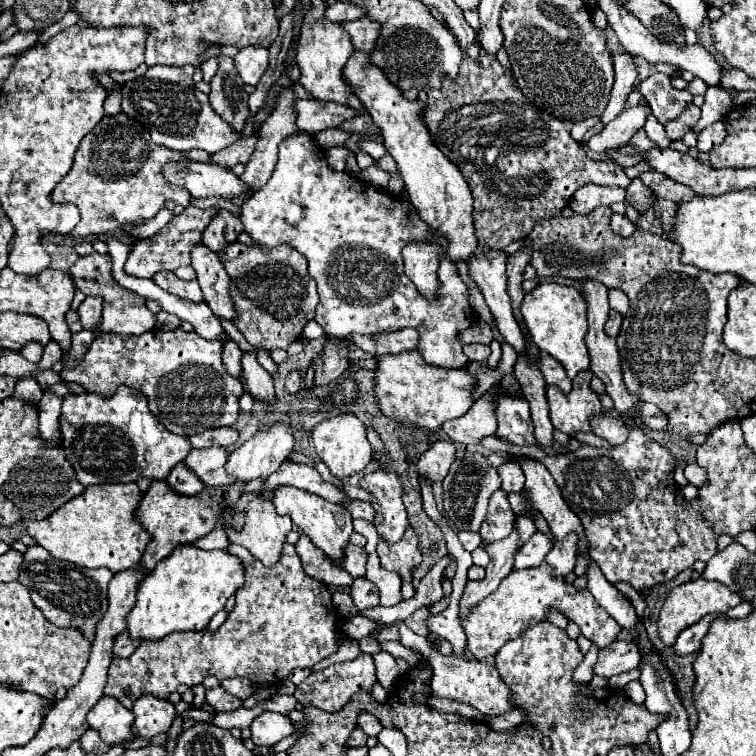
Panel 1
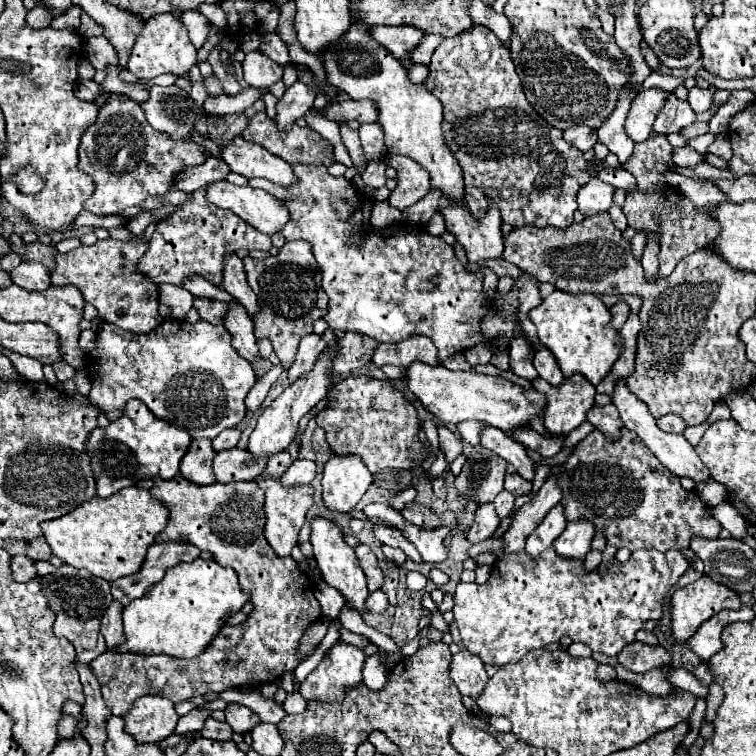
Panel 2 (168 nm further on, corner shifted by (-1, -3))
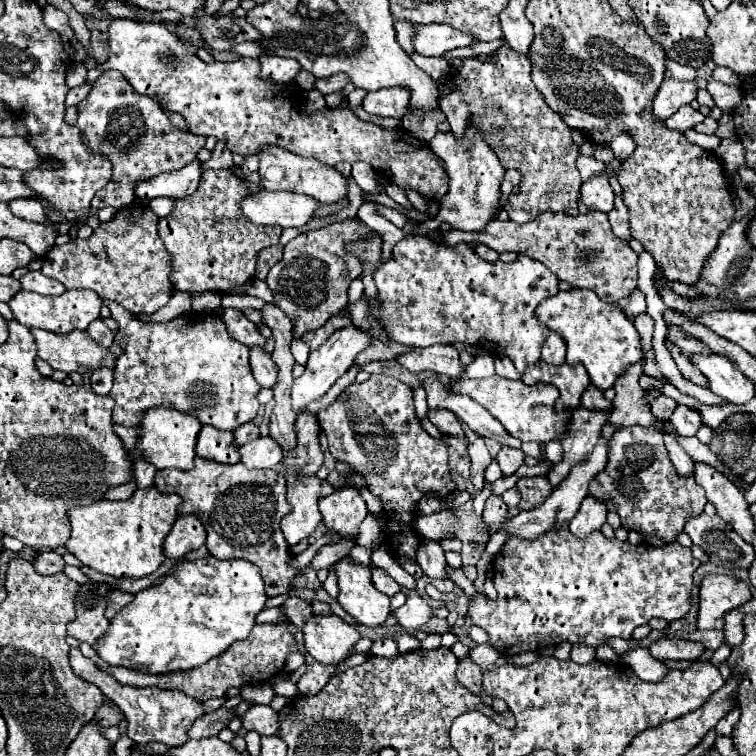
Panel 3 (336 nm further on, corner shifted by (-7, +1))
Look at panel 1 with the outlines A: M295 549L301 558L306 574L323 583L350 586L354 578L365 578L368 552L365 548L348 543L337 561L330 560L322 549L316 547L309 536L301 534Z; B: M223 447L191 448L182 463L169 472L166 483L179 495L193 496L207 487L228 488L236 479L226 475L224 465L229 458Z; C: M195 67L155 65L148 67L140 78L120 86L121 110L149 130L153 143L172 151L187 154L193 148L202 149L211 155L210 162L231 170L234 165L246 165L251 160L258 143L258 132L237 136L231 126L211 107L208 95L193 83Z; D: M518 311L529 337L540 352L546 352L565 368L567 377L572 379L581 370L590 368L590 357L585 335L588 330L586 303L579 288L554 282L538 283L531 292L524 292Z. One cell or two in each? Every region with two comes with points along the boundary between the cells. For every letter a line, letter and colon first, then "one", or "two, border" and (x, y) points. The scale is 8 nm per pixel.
A: two, border (331, 560), (330, 562), (333, 565), (343, 568), (354, 577)
B: two, border (182, 462), (193, 473), (205, 485)
C: two, border (240, 136), (235, 142), (211, 156)
D: one

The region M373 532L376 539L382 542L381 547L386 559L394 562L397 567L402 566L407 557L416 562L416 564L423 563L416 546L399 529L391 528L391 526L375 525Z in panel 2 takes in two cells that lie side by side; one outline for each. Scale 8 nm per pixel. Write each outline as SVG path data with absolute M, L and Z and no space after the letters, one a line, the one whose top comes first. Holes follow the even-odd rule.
M375 525L373 532L376 539L382 542L382 545L399 548L402 550L402 553L406 554L406 556L416 562L416 564L420 564L420 562L423 563L420 552L418 552L416 546L414 546L399 529L391 528L391 526Z
M382 545L382 551L384 551L384 556L387 560L394 562L397 567L402 566L406 562L407 556L402 553L402 550L399 548L393 548L387 545Z

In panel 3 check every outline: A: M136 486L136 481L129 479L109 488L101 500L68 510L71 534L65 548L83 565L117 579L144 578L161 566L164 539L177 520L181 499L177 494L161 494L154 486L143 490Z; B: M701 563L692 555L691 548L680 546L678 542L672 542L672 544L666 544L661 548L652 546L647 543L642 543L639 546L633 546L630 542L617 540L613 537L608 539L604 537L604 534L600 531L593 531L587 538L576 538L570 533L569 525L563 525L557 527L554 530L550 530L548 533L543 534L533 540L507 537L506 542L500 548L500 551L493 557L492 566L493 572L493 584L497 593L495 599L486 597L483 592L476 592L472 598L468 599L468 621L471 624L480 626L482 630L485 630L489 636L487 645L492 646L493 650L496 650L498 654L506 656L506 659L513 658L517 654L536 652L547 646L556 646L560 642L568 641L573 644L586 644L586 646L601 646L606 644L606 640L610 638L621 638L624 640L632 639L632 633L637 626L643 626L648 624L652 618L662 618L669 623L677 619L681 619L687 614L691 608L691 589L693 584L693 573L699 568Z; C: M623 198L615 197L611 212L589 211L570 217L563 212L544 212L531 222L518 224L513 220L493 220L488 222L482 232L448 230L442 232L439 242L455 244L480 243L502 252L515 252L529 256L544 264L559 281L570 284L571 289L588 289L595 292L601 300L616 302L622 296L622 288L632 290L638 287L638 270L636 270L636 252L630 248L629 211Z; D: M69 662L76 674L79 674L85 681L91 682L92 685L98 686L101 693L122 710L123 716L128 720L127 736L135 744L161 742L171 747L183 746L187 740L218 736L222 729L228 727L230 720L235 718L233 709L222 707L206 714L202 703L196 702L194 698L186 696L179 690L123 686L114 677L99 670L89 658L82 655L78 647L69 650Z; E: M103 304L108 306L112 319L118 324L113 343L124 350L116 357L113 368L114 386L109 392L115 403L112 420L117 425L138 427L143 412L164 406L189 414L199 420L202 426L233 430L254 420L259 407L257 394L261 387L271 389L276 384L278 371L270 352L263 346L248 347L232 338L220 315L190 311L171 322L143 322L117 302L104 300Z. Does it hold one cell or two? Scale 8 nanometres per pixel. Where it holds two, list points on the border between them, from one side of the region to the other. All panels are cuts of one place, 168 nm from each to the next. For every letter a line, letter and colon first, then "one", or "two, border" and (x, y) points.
A: two, border (137, 489), (126, 499), (113, 500), (103, 497)
B: one
C: two, border (608, 213), (609, 224), (613, 233), (627, 241)
D: two, border (205, 713), (191, 725), (186, 733), (187, 739)
E: two, border (249, 347), (249, 366), (253, 377), (260, 387)

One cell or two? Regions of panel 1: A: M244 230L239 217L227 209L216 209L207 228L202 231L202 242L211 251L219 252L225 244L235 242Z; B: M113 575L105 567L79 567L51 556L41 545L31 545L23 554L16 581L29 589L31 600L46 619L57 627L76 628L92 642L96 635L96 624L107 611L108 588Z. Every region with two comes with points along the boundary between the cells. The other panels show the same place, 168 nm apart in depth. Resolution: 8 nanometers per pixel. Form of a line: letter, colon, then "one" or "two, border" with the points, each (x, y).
A: one
B: one

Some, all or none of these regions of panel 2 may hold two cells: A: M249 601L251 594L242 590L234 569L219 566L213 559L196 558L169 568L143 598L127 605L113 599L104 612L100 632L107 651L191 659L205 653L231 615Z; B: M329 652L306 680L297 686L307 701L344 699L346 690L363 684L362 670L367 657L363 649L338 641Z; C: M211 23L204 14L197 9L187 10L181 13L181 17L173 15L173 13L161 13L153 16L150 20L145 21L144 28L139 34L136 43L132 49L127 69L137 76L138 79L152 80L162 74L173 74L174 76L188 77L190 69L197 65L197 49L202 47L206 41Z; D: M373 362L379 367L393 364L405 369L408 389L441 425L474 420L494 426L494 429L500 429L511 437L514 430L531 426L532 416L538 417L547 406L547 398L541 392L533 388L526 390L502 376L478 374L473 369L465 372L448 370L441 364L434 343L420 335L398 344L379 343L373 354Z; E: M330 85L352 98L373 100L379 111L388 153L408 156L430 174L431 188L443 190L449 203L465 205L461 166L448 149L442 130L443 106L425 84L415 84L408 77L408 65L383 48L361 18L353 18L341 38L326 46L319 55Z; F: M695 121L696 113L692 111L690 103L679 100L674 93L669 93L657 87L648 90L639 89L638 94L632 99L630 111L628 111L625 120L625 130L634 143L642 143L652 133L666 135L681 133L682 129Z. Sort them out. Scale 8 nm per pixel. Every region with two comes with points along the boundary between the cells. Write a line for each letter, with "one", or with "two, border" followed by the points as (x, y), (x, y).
A: two, border (124, 605), (121, 610), (122, 641), (115, 650)
B: one
C: two, border (181, 17), (181, 22), (186, 28), (189, 39), (197, 48)
D: two, border (441, 365), (429, 365), (421, 361), (415, 361), (406, 370)
E: one
F: two, border (669, 93), (664, 105), (653, 121), (653, 132)

